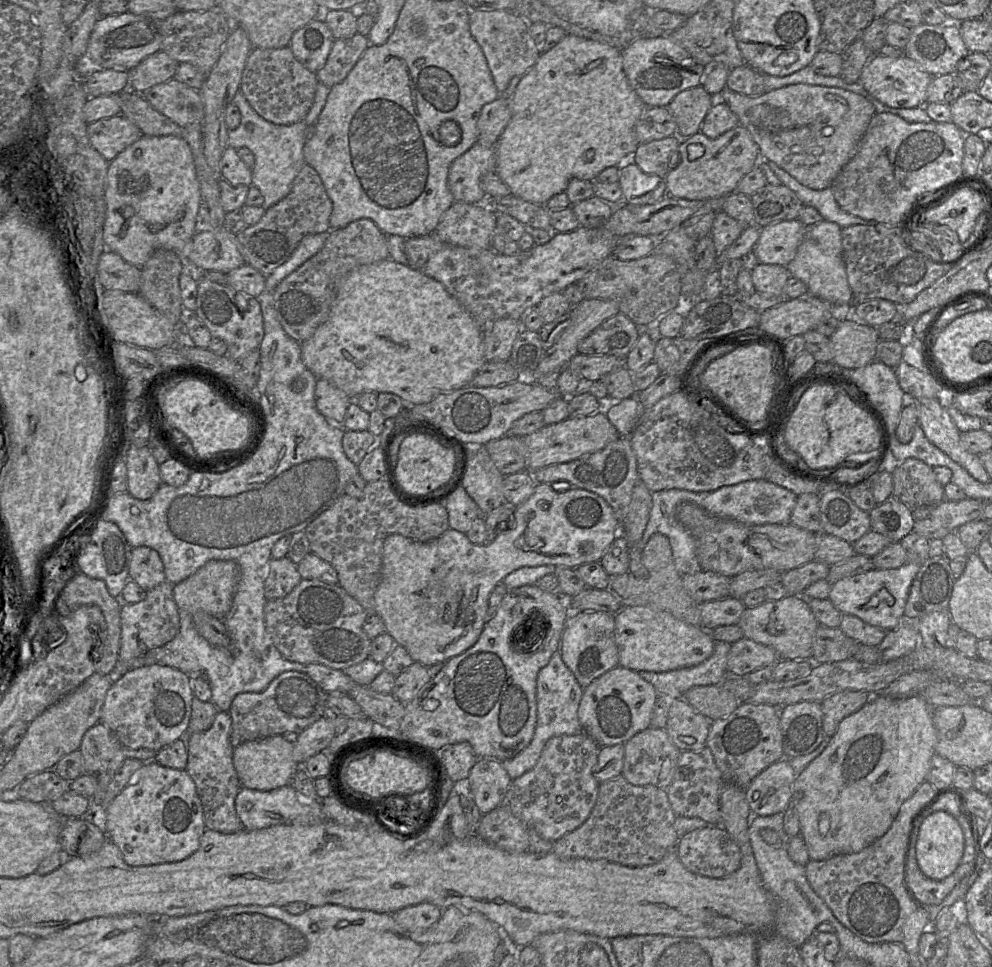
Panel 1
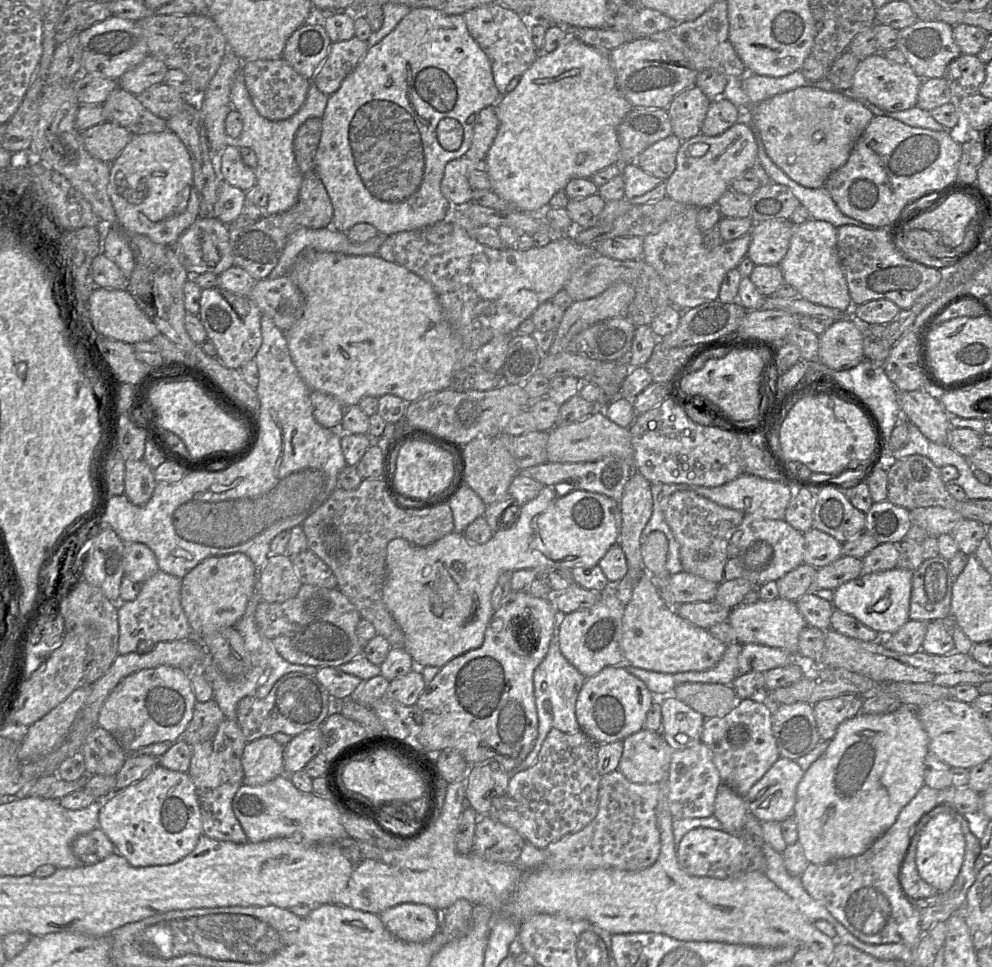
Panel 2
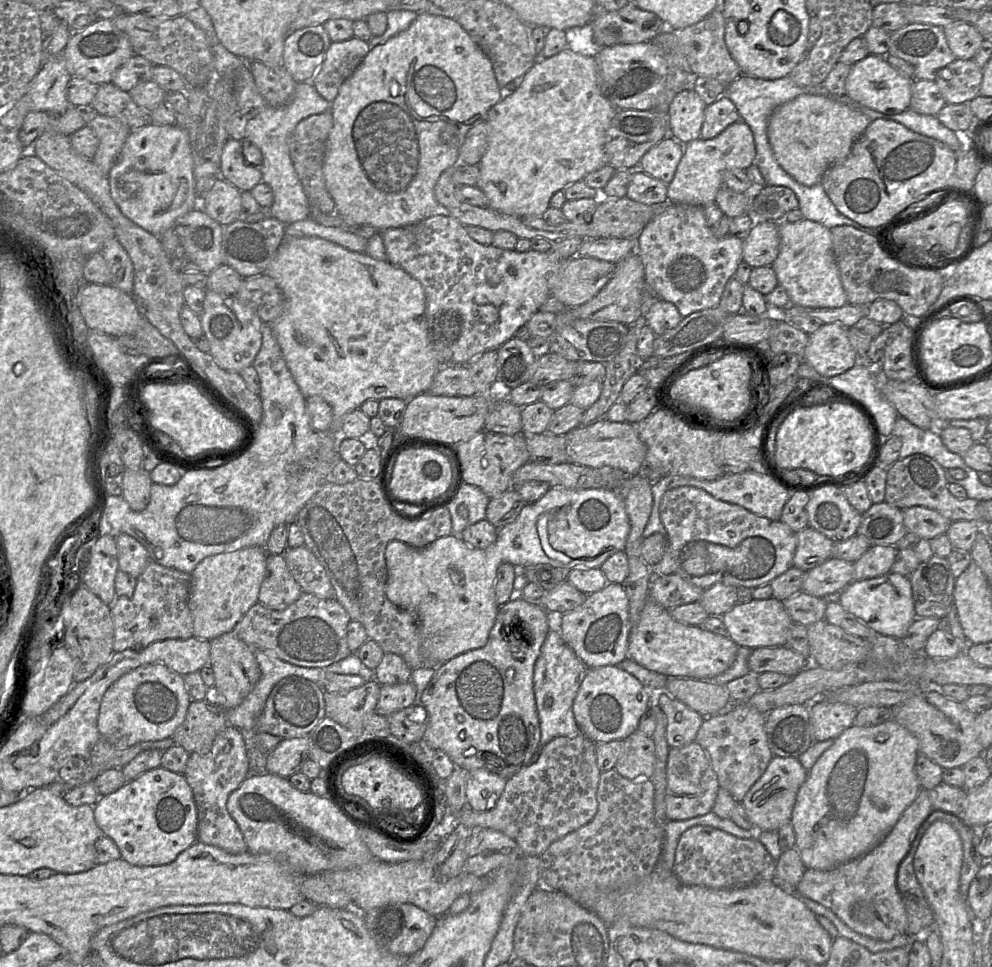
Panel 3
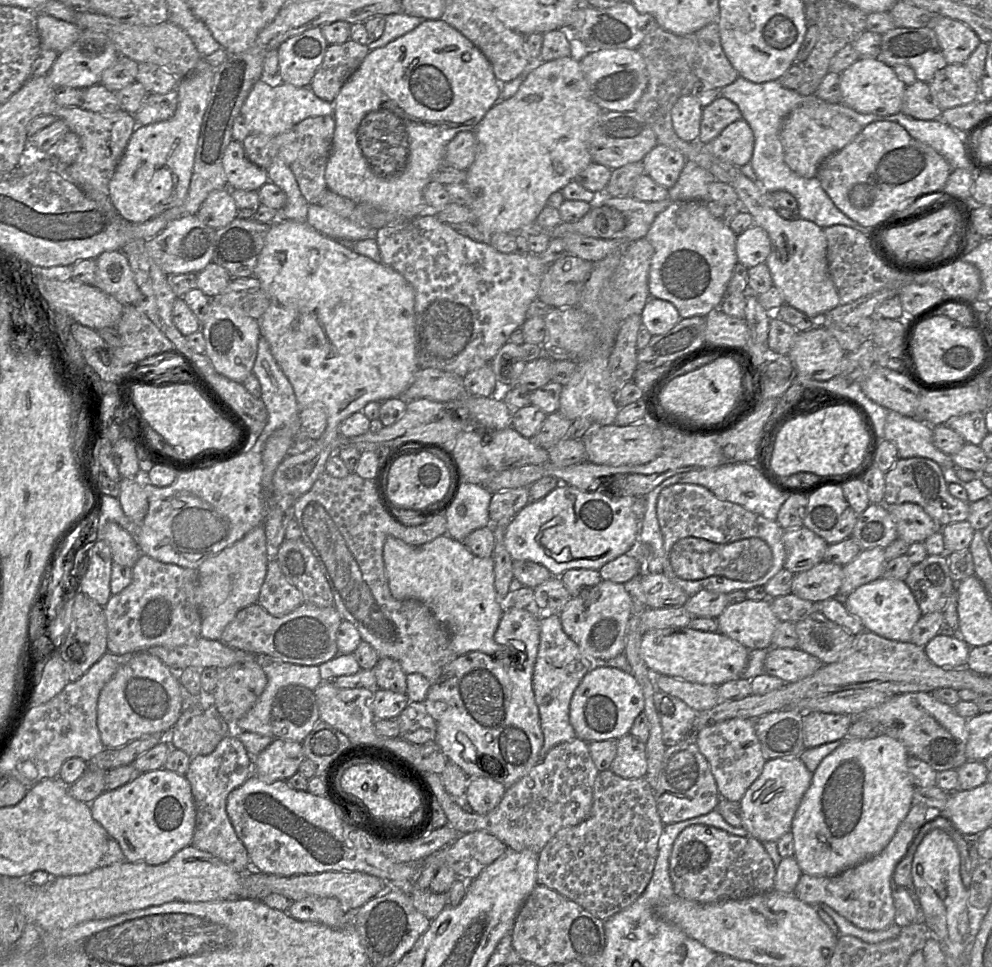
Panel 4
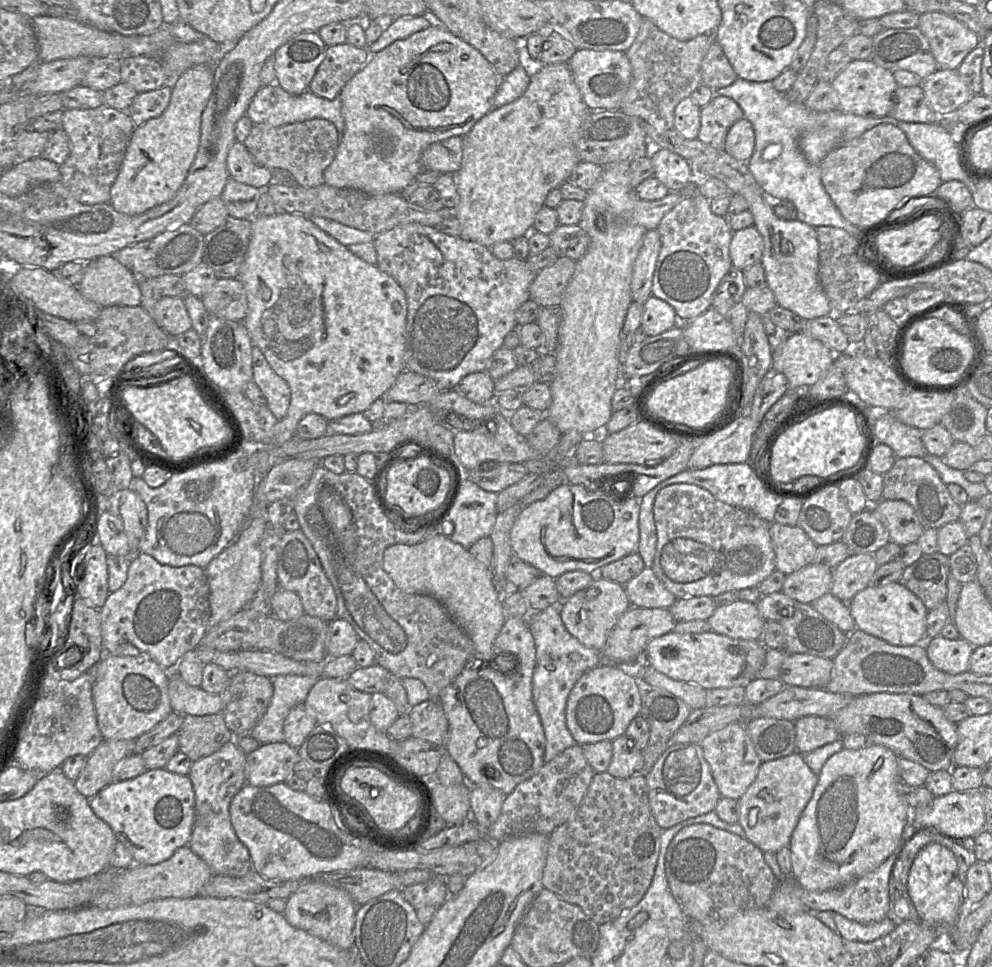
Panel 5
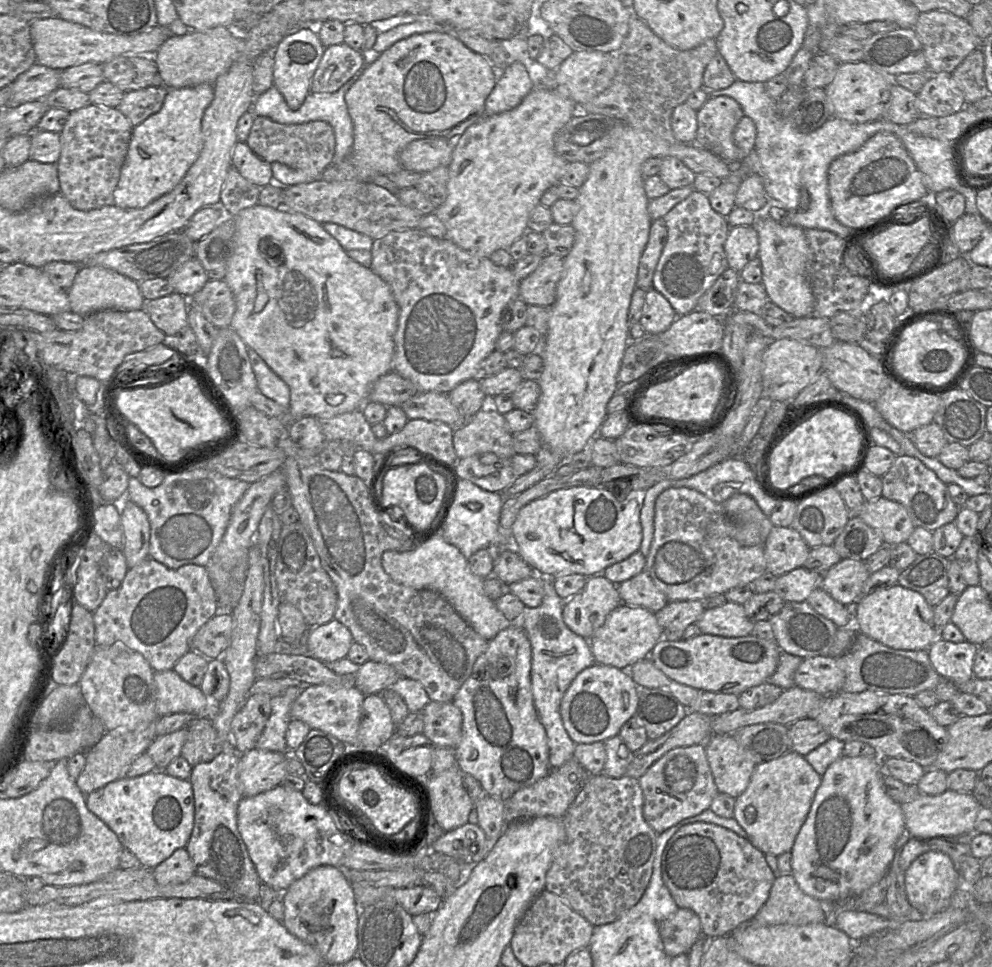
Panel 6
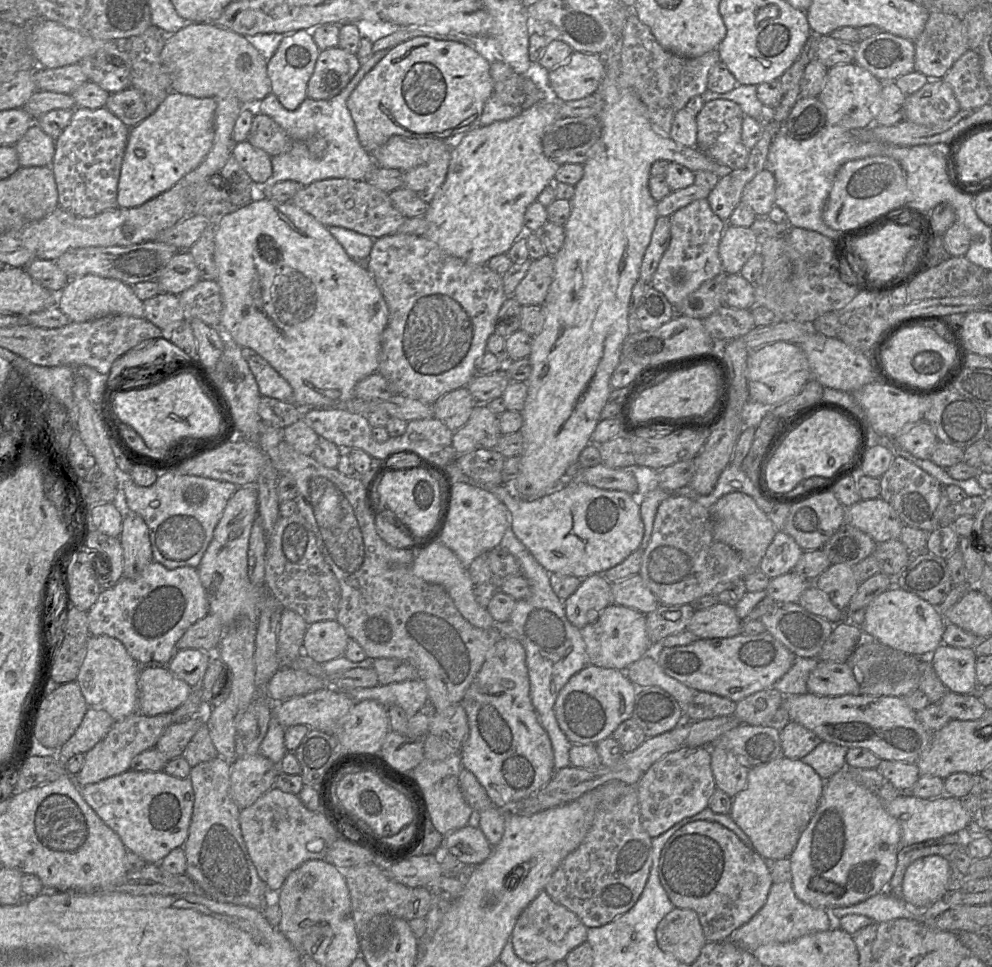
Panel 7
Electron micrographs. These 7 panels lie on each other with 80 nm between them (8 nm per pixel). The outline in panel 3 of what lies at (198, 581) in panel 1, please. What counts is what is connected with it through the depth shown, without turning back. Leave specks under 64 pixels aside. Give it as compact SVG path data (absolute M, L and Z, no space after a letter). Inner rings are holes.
M254 546L206 557L196 566L190 574L188 599L193 619L193 637L210 641L233 631L248 610L259 602L267 556L266 548Z

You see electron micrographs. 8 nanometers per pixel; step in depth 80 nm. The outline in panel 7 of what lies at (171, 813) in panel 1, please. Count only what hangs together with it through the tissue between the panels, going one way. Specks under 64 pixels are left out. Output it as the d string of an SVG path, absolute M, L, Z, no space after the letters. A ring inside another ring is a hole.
M128 770L94 784L80 787L85 802L97 816L121 839L126 849L142 858L146 864L159 864L173 849L183 847L190 827L194 792L188 778L179 779L159 772Z

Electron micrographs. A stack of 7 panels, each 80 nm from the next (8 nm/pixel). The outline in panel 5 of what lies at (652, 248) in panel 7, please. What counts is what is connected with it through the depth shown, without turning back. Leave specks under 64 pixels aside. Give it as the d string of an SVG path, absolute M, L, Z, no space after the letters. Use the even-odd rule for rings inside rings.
M657 229L645 233L633 265L630 285L632 301L644 304L652 294L653 276L661 245L661 236Z

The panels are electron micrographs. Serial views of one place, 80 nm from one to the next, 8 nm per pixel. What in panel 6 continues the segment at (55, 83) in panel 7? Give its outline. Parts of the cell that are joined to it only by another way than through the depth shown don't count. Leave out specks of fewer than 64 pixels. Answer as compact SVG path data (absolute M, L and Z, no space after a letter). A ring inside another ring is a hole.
M86 62L60 72L60 87L89 93L105 81L102 64Z

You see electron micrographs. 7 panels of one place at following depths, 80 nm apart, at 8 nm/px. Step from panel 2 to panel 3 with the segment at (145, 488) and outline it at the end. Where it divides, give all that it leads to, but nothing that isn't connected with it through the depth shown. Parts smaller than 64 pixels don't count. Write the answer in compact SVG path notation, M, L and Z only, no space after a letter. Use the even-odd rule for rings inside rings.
M125 469L122 497L133 511L141 512L150 502L152 481L150 473L141 469Z

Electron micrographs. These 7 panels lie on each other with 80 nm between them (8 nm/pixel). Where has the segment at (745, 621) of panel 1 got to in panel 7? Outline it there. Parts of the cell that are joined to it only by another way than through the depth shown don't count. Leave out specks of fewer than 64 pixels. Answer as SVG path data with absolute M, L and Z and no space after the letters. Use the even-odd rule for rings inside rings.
M724 603L703 610L695 610L687 630L698 639L728 638L742 633L742 620L735 608Z

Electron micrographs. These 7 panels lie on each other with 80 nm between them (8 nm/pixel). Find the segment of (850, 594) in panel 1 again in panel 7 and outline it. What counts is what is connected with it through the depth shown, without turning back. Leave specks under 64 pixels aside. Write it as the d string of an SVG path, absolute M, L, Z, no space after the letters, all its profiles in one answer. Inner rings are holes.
M894 585L865 608L865 620L861 630L864 635L895 650L916 657L929 657L942 643L945 625L946 620L937 607Z

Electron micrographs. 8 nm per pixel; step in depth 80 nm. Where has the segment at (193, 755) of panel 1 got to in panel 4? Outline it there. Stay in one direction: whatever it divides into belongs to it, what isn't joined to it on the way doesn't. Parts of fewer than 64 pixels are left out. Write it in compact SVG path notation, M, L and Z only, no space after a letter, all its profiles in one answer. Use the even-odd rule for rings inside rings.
M232 732L220 741L212 753L191 758L184 775L191 786L196 811L196 825L190 845L219 858L239 873L249 870L250 859L227 816L226 800L230 792L253 774L253 759L236 732Z

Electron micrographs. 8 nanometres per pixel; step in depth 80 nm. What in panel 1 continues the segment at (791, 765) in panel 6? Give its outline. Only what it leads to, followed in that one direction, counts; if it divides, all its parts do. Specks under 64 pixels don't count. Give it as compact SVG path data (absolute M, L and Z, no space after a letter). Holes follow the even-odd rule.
M781 759L763 770L745 789L751 813L759 816L784 813L791 806L795 778L788 759Z

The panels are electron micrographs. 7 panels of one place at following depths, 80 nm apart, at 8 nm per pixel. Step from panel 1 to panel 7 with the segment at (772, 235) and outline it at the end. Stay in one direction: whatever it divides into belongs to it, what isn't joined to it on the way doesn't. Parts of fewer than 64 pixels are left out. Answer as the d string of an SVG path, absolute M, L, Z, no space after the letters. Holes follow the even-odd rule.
M725 222L719 243L723 271L738 274L744 264L759 250L759 239L751 227L733 226Z

